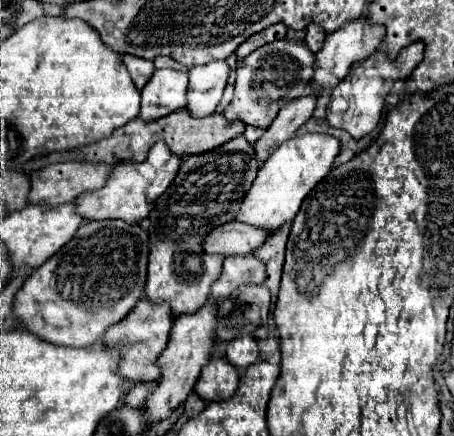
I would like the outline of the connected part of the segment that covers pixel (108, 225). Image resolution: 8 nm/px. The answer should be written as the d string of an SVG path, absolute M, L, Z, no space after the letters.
M88 221L82 223L76 235L50 257L42 267L32 273L22 289L14 297L14 319L18 325L36 333L40 339L64 345L64 347L90 347L96 343L108 327L118 323L140 301L146 283L148 265L148 235L140 225L128 225L124 221Z

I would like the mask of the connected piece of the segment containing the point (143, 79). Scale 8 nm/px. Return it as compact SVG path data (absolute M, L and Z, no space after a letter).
M122 55L122 61L124 61L136 89L142 89L148 83L148 79L152 77L152 73L154 73L154 63L148 61L148 59L134 57L134 55Z

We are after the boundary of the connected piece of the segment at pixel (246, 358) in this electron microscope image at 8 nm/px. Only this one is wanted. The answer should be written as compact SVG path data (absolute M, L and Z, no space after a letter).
M240 335L232 339L226 347L226 359L234 367L250 367L252 363L258 361L258 355L260 355L260 349L252 335Z

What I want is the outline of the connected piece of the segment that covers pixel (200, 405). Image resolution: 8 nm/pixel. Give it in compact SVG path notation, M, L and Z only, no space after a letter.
M192 391L190 397L188 397L186 403L184 403L184 413L186 413L188 417L194 417L194 415L198 415L204 407L206 407L206 401L204 401L202 397L198 397L198 395Z

